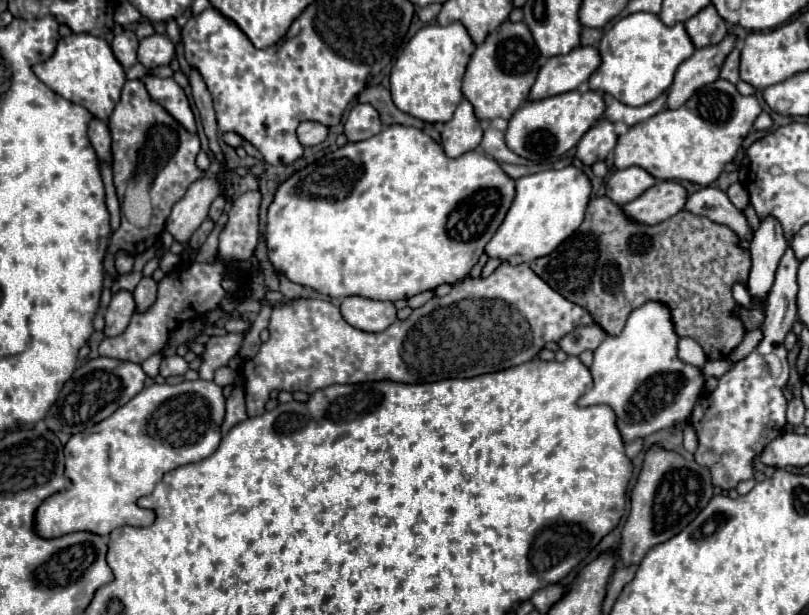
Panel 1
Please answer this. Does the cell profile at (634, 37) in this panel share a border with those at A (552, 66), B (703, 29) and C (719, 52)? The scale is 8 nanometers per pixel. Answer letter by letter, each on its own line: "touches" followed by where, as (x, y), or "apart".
A: touches (598, 64)
B: touches (688, 36)
C: touches (676, 69)

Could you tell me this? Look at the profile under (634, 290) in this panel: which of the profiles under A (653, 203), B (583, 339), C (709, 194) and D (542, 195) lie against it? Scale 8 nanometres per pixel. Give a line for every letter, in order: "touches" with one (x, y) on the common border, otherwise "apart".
A: touches (644, 224)
B: touches (602, 329)
C: touches (713, 221)
D: touches (567, 237)

